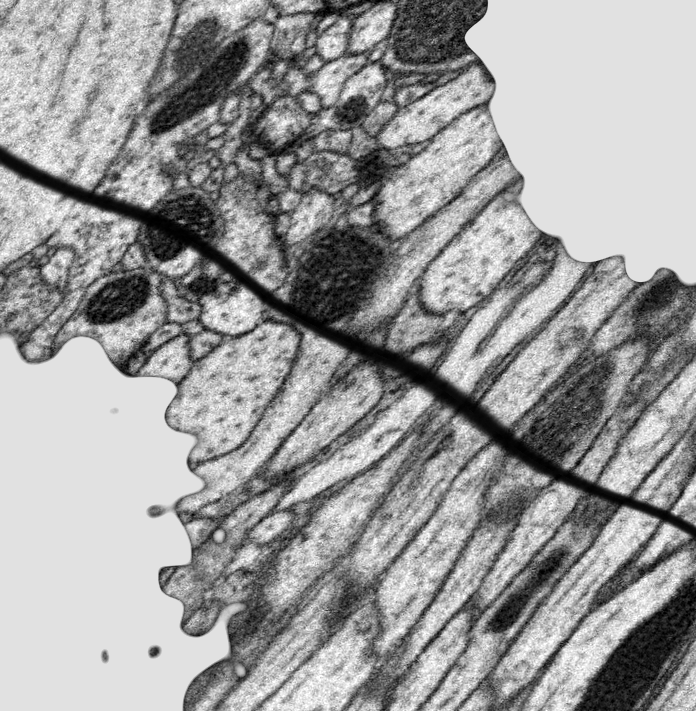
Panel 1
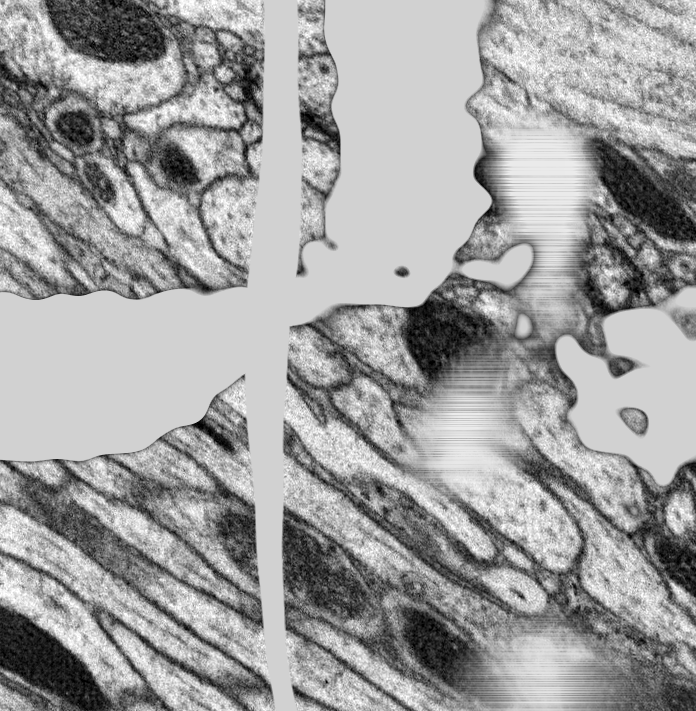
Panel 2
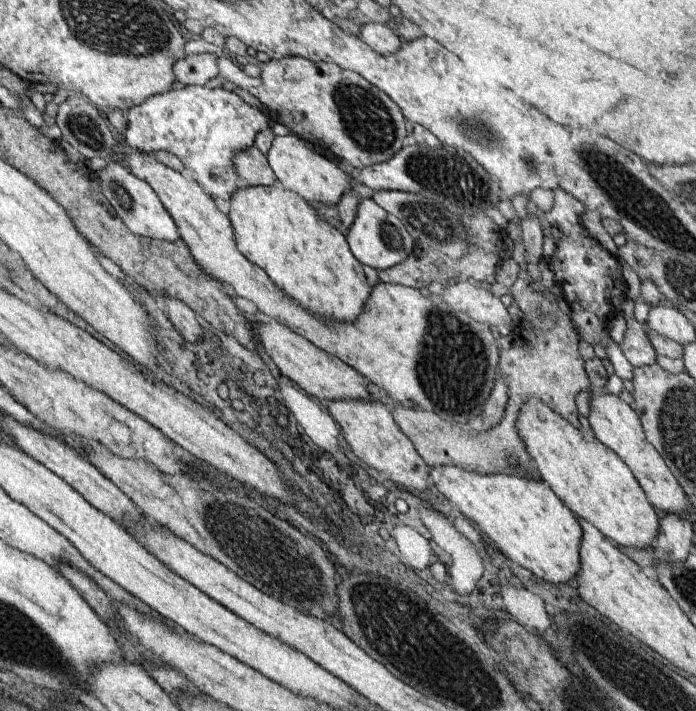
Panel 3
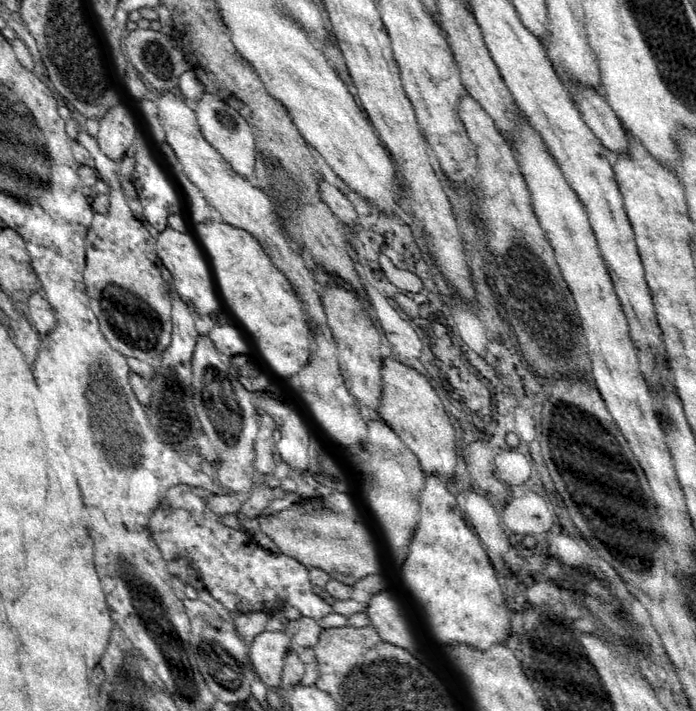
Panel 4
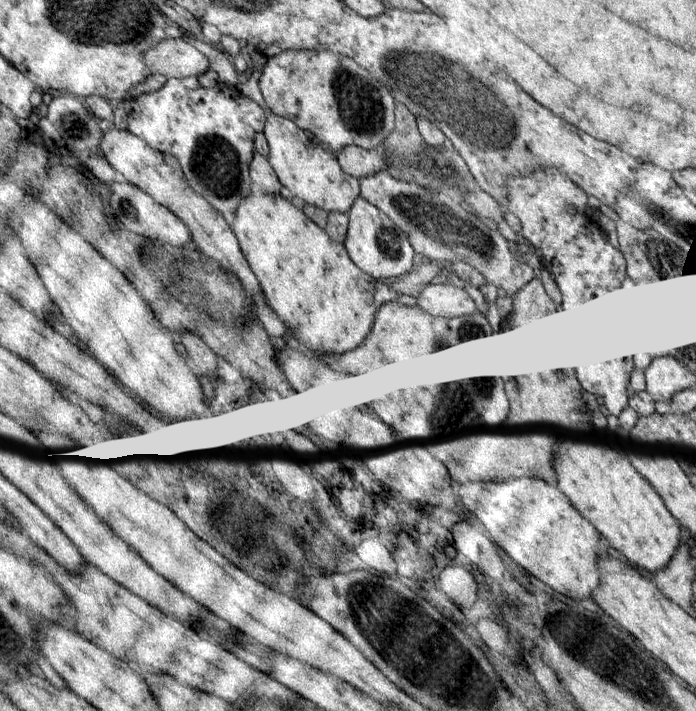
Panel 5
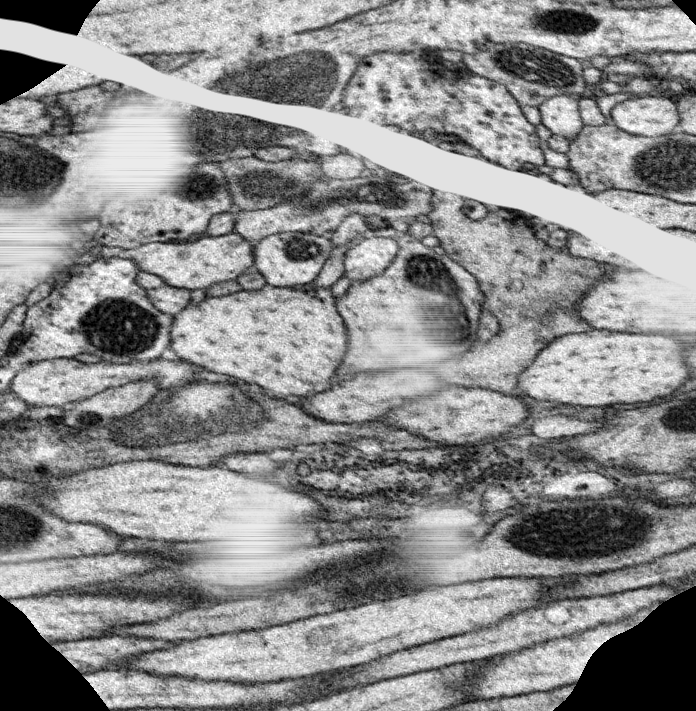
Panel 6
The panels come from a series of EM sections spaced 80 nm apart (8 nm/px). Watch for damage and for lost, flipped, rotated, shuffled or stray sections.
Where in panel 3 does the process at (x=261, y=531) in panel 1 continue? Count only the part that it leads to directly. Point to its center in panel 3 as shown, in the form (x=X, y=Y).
(x=183, y=318)

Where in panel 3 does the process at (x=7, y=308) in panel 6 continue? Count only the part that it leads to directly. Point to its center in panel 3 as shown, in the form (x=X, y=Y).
(x=200, y=69)

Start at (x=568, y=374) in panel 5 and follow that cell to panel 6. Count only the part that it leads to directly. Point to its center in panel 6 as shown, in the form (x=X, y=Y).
(x=532, y=291)

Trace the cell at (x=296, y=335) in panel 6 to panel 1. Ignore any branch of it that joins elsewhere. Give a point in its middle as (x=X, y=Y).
(x=218, y=404)

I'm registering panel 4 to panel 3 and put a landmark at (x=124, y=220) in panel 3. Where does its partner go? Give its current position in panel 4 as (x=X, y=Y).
(x=241, y=117)

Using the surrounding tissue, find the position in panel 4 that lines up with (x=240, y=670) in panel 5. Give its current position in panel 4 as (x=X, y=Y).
(x=664, y=311)

